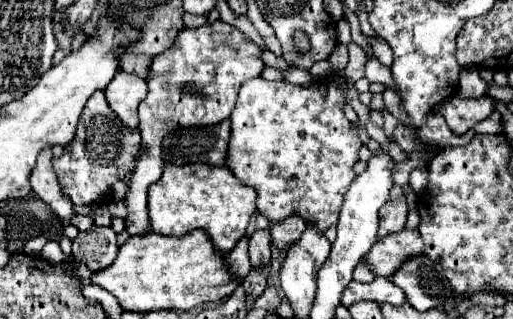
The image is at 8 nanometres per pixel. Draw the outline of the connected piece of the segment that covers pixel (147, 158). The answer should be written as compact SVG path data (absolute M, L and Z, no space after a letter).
M221 19L205 23L203 27L181 29L173 45L165 53L153 57L147 73L149 93L139 103L141 149L135 159L135 169L129 175L127 195L123 197L127 207L125 231L129 235L145 235L149 231L147 191L165 169L163 139L181 127L225 121L235 107L239 87L245 81L259 77L263 67L261 47Z

